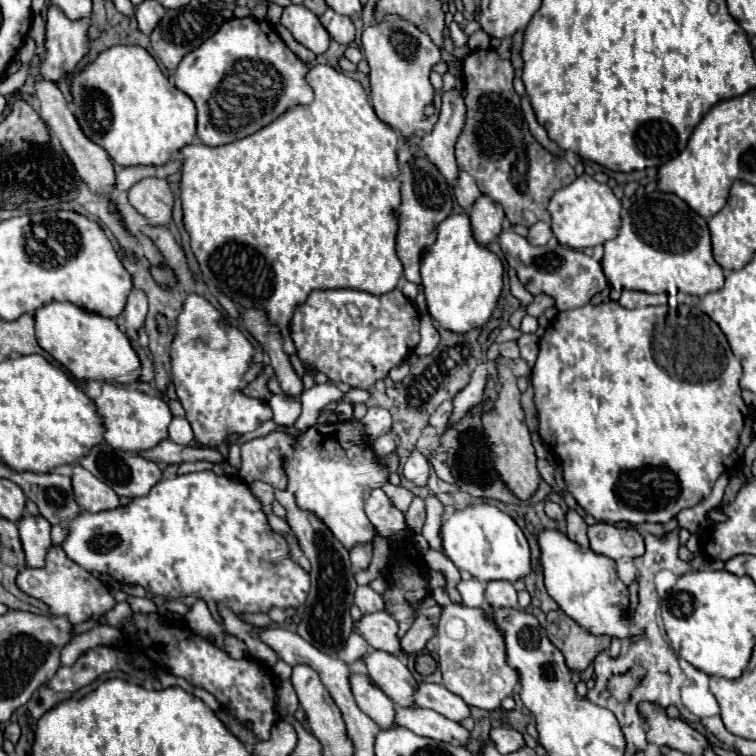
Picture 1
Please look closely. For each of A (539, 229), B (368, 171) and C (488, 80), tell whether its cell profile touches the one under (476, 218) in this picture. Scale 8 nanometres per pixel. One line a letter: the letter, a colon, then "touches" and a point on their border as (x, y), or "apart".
A: apart
B: apart
C: touches (497, 204)

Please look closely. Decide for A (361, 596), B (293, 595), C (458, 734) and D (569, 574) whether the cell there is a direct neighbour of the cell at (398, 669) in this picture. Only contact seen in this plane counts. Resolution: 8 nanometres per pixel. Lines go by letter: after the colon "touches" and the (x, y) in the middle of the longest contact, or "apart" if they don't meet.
A: apart
B: apart
C: touches (404, 705)
D: apart

